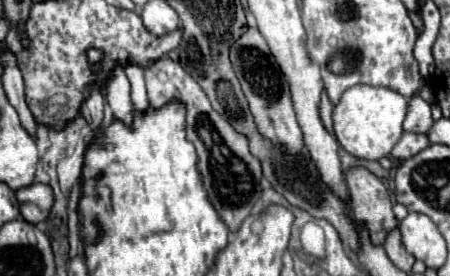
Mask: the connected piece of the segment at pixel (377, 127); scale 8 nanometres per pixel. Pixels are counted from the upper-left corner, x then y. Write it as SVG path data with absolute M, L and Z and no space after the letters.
M358 84L344 92L342 100L334 106L334 134L340 142L340 146L350 152L356 158L366 160L380 160L384 156L390 156L392 148L402 136L402 122L408 112L408 100L390 90L390 88L378 88L378 86L366 86Z

